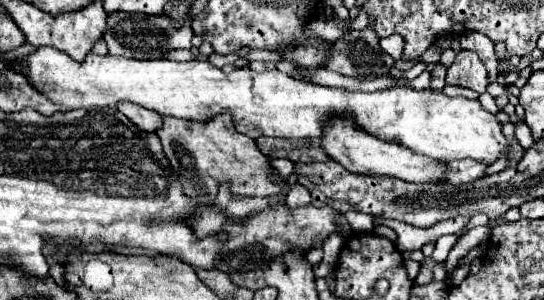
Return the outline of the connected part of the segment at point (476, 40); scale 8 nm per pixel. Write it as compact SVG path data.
M470 31L470 33L460 35L460 47L478 53L478 57L482 59L482 63L488 69L490 83L494 83L496 81L496 75L498 75L498 65L500 65L500 61L496 59L496 53L494 53L494 43L486 35Z

